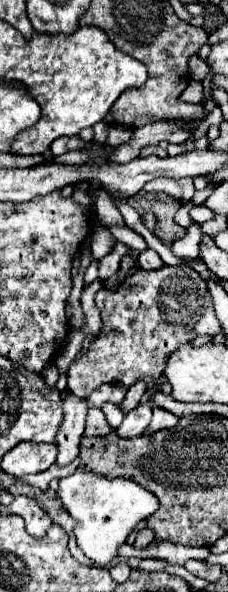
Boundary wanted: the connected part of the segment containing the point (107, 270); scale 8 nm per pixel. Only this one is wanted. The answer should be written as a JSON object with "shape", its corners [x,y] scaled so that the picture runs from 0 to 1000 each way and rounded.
{"shape":[[[509,410],[509,417],[456,434],[439,438],[439,448],[430,448],[430,468],[447,475],[482,471],[500,461],[518,461],[518,451],[526,451],[526,438],[535,438],[535,427],[553,424],[553,414],[544,410]]]}

